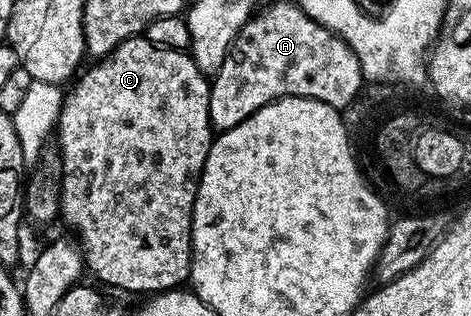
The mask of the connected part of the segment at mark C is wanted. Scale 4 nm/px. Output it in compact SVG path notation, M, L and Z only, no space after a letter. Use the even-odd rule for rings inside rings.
M136 37L121 41L121 45L117 45L117 49L113 49L108 55L102 56L96 63L99 63L96 67L89 68L83 76L80 74L78 78L74 80L74 83L76 82L75 88L73 88L72 91L68 90L66 94L64 94L63 107L59 110L59 122L57 124L59 143L57 142L57 150L59 152L59 159L63 162L63 173L59 180L59 213L62 222L67 222L68 225L76 231L74 234L77 236L78 242L83 248L86 270L90 272L90 274L92 271L101 282L108 283L109 286L116 287L119 291L147 291L143 293L174 291L182 288L191 277L191 214L193 213L193 205L195 204L195 194L199 188L199 178L203 172L203 166L205 165L207 154L213 142L213 128L211 126L211 118L209 117L209 93L211 92L211 85L208 76L203 74L202 69L195 64L195 60L191 58L187 51L174 51L168 47L158 47L157 45L153 45L145 37Z

